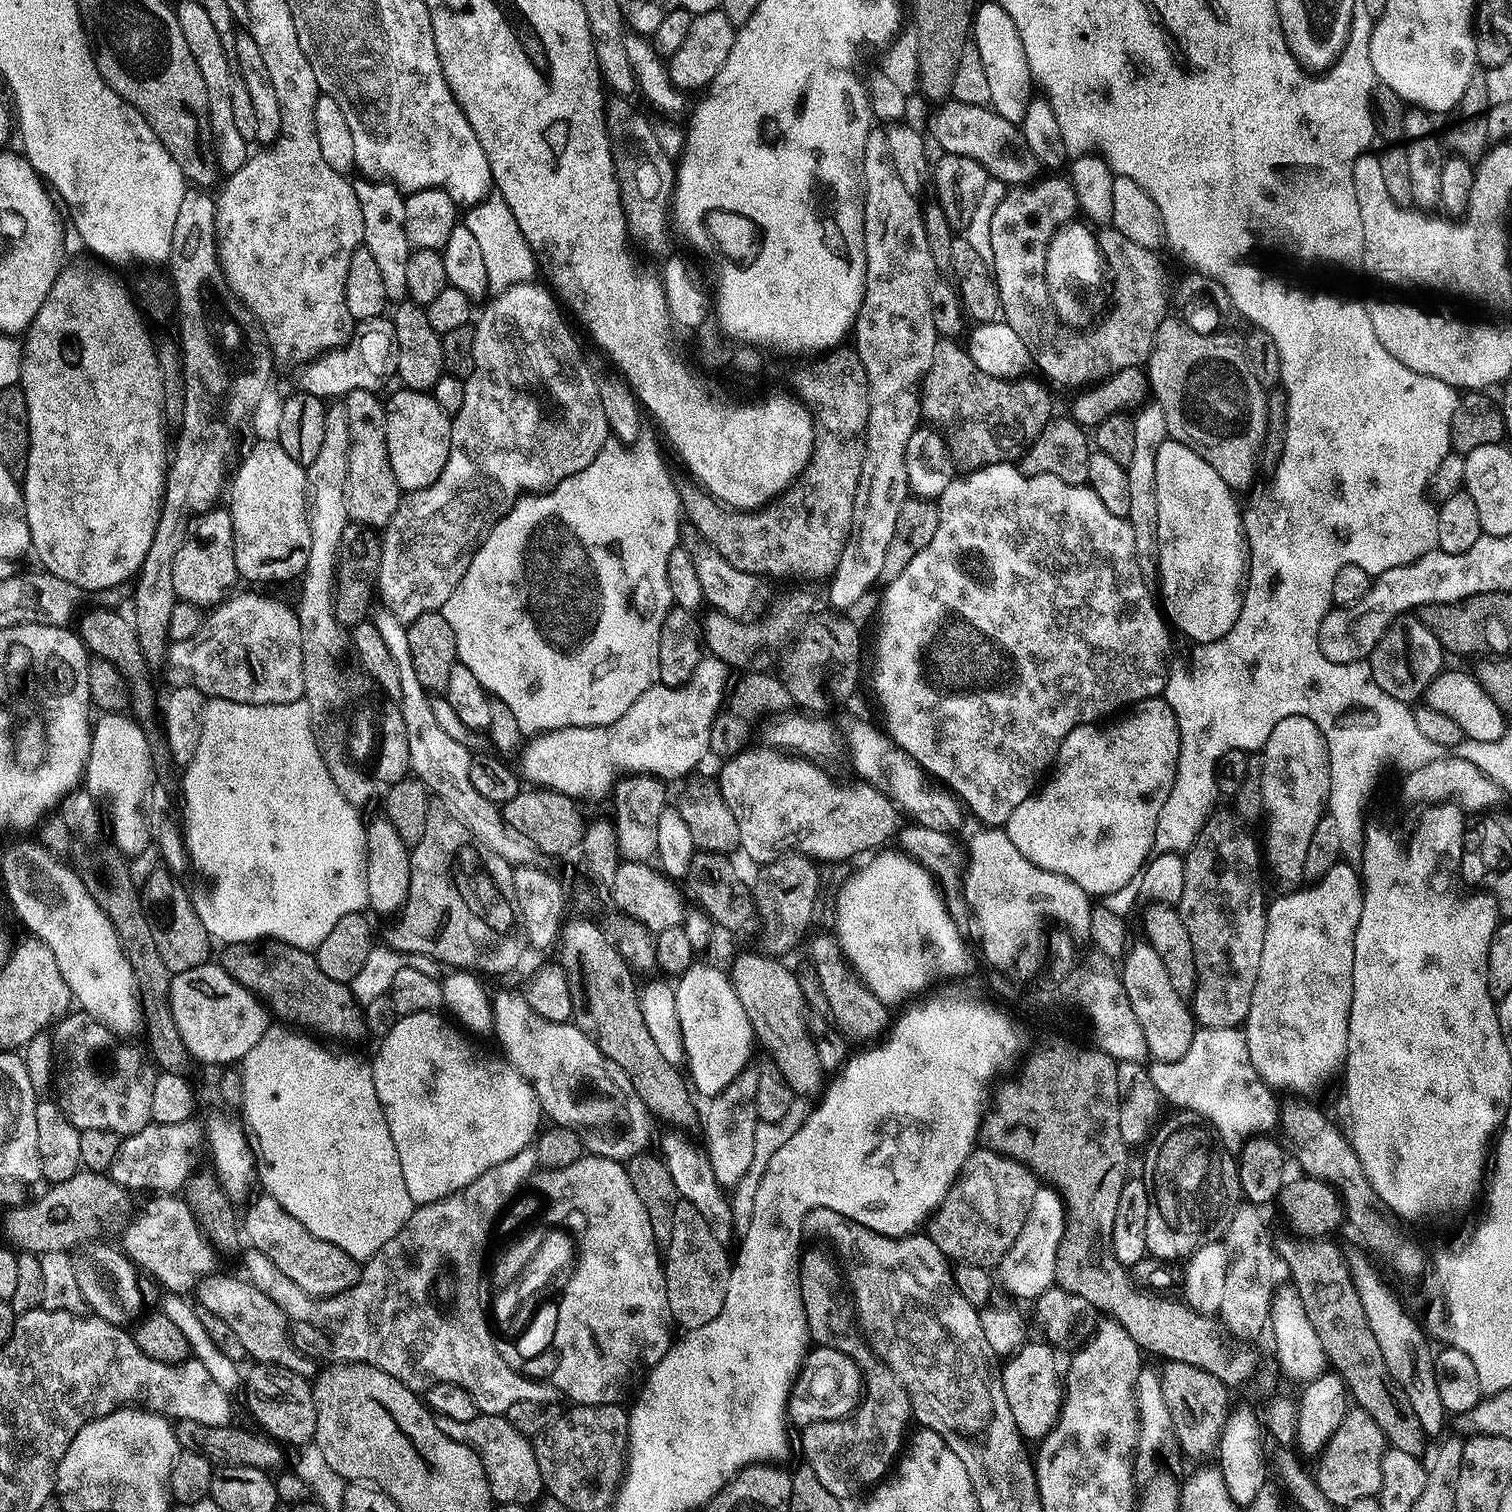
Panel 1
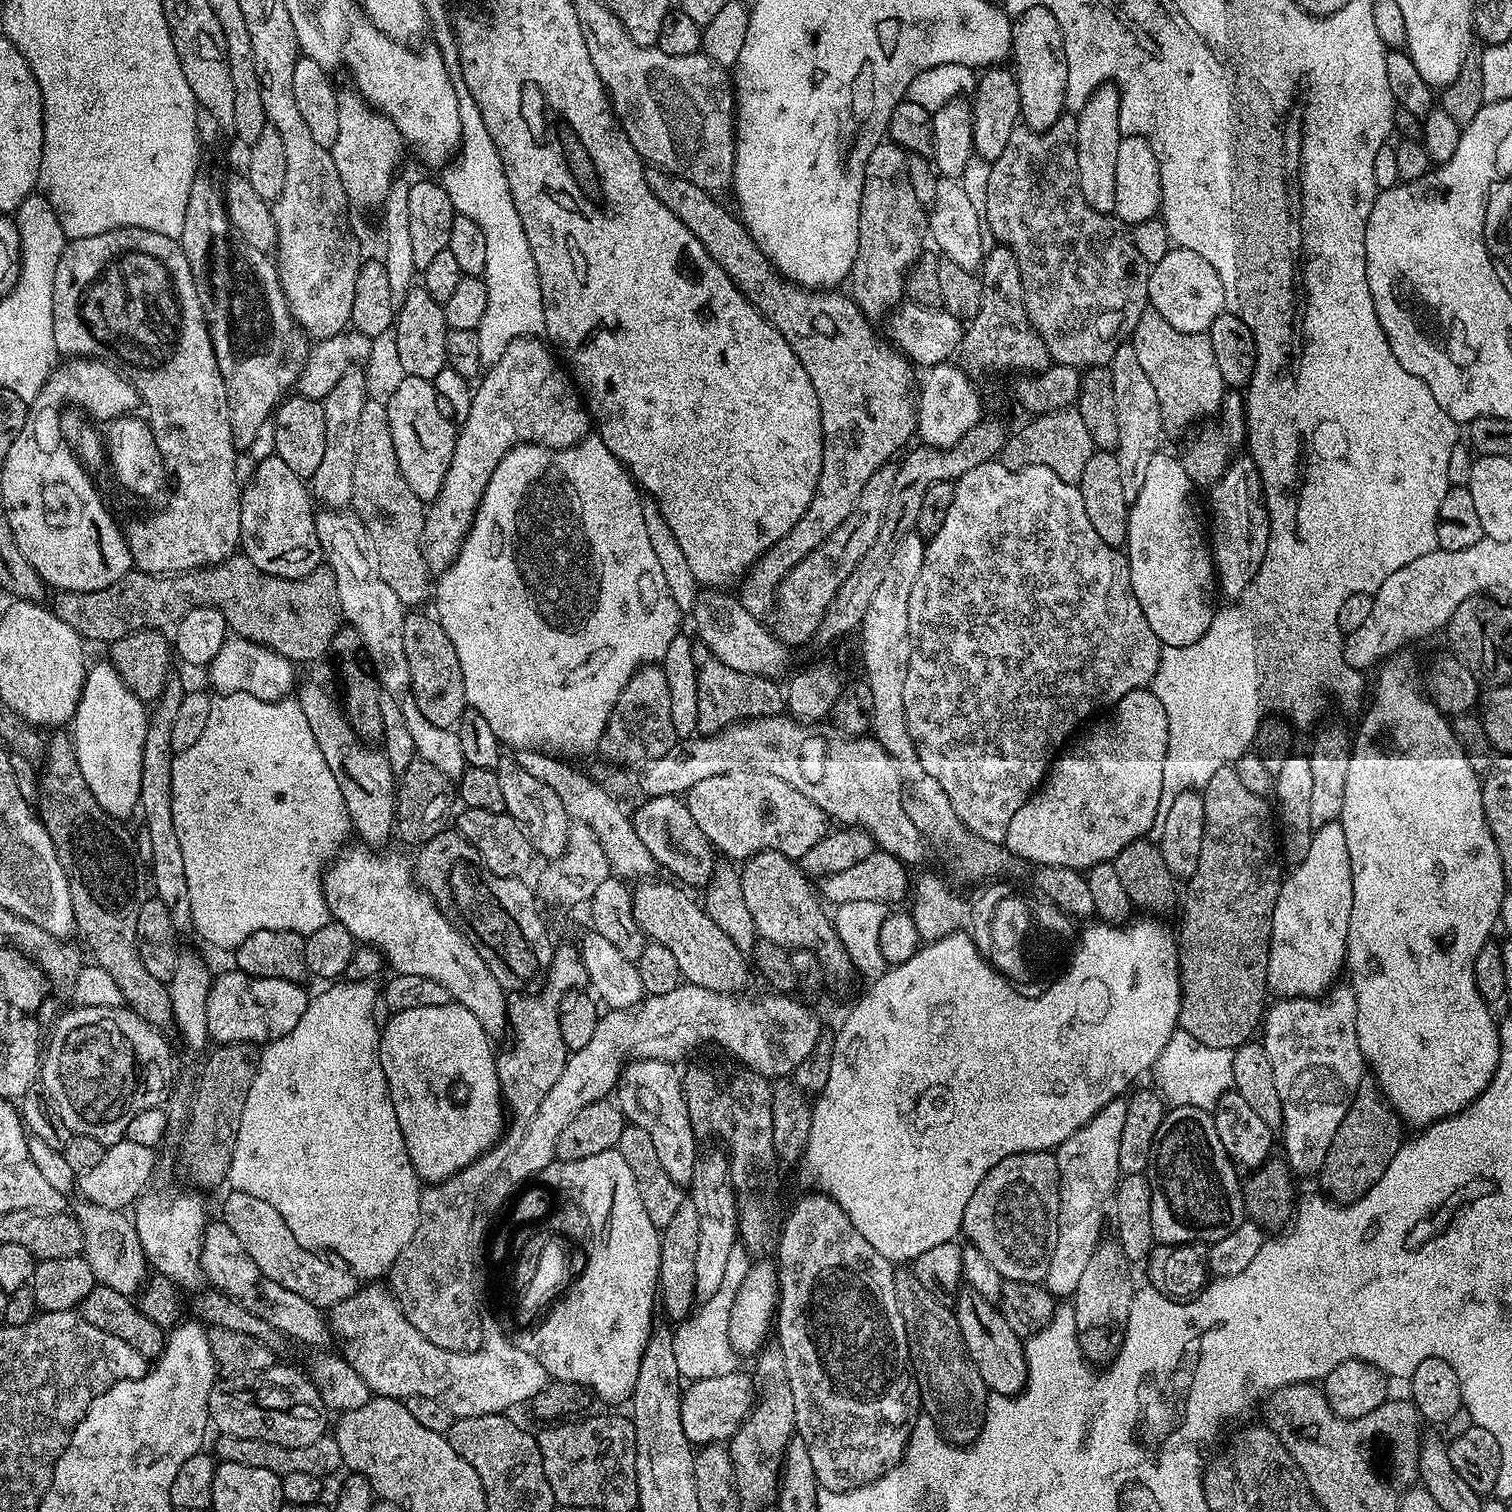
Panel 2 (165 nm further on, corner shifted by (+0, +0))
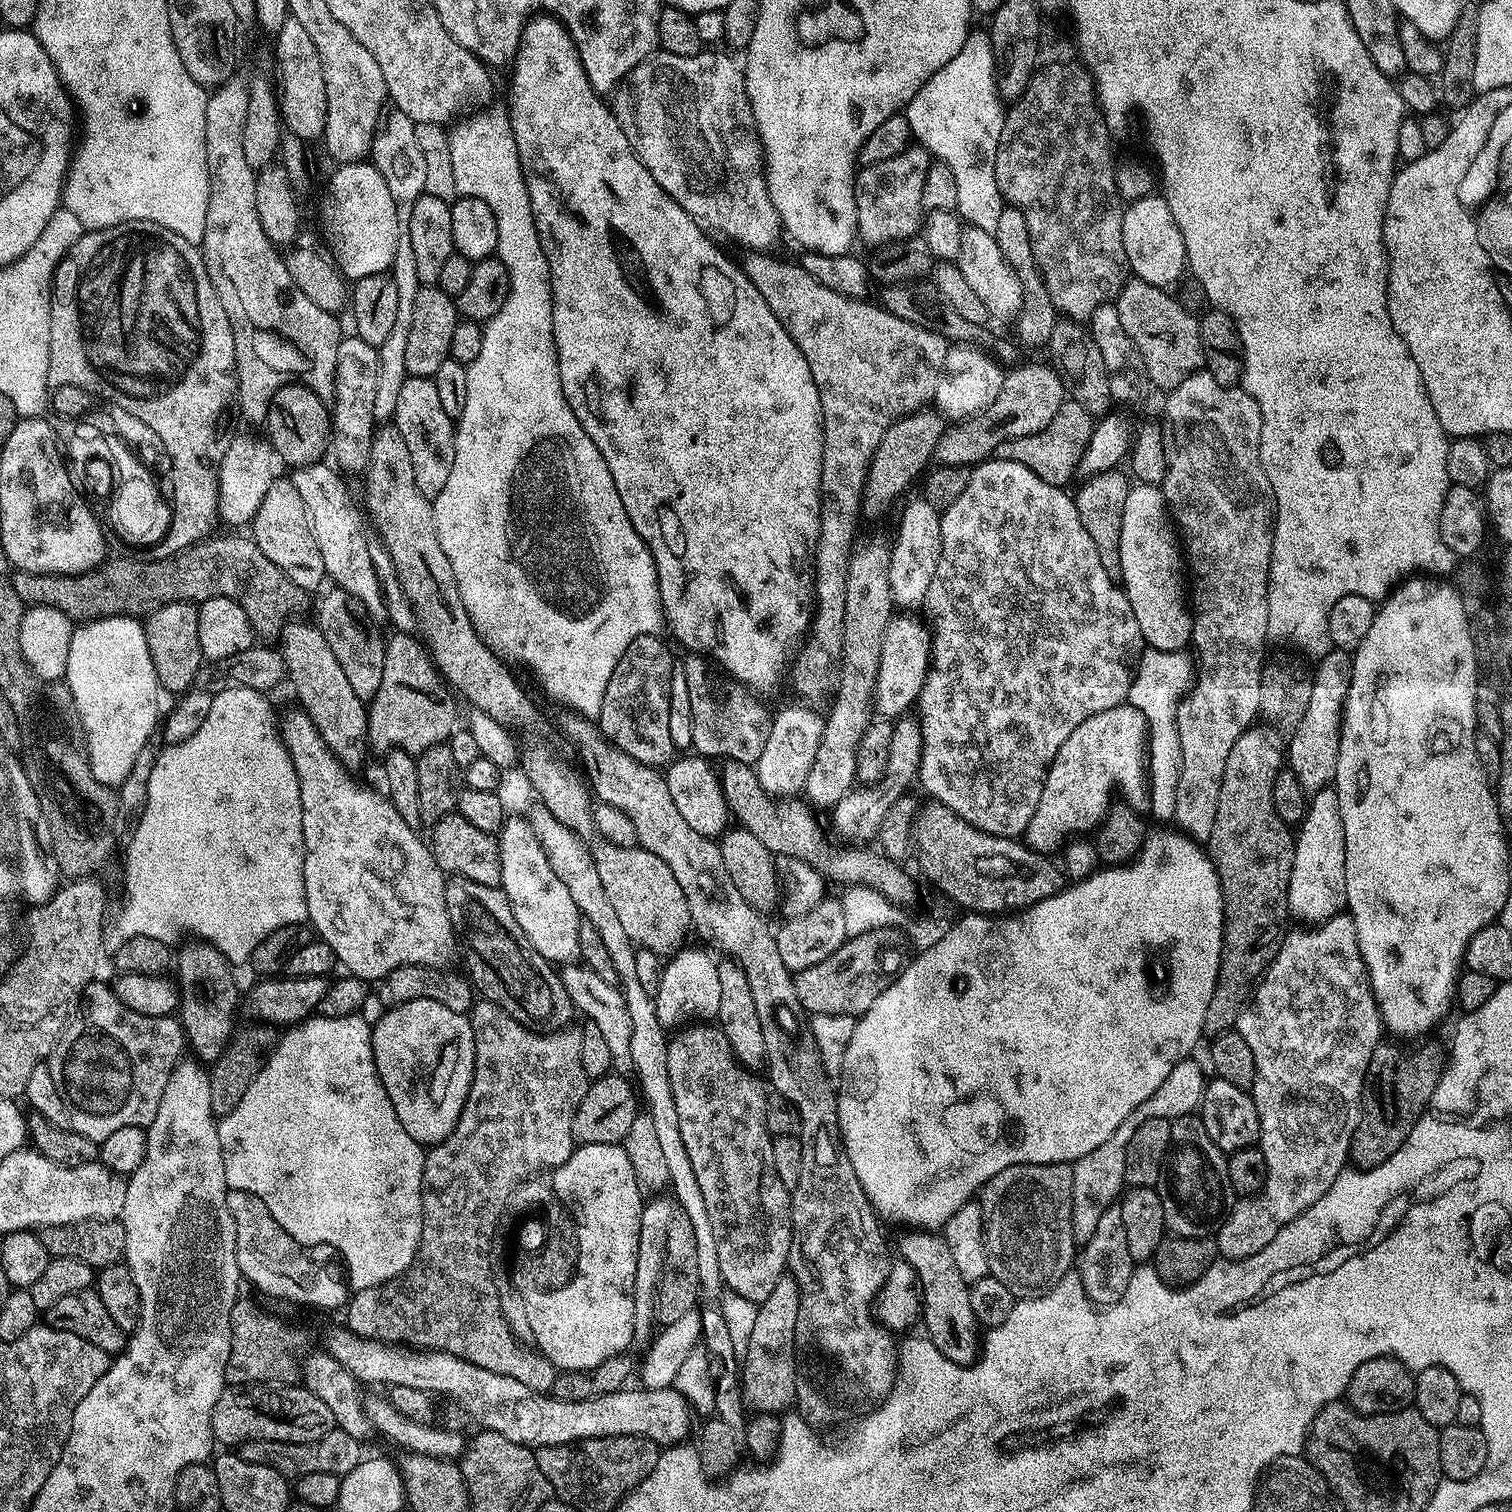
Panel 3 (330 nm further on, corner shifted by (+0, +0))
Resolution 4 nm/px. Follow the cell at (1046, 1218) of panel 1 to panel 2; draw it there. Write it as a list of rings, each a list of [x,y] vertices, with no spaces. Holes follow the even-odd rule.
[[[1112,1100],[1086,1126],[1079,1128],[1066,1142],[1055,1149],[1060,1179],[1060,1213],[1056,1223],[1056,1243],[1052,1245],[1050,1270],[1042,1281],[1056,1298],[1075,1293],[1078,1278],[1086,1270],[1090,1258],[1101,1243],[1100,1227],[1104,1224],[1104,1199],[1116,1191],[1122,1175],[1118,1166],[1118,1142],[1122,1142],[1122,1126],[1126,1123],[1128,1100]]]

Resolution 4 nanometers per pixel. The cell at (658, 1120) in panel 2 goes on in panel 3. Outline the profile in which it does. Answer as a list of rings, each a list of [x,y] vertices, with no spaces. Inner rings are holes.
[[[580,962],[563,965],[560,972],[560,980],[564,983],[564,989],[570,999],[572,999],[573,1009],[577,1013],[581,1012],[581,1017],[590,1019],[598,1030],[602,1030],[602,1035],[606,1037],[606,1043],[610,1050],[612,1067],[617,1073],[628,1074],[633,1071],[631,1060],[631,1030],[630,1012],[627,1009],[626,998],[621,989],[607,976],[599,976],[593,968],[585,966]]]

